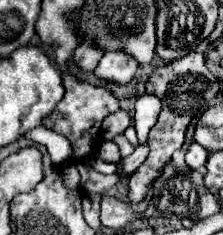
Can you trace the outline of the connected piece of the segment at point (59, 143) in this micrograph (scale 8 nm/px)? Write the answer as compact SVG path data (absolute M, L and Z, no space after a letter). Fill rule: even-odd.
M36 127L32 131L28 131L24 137L44 145L52 157L52 161L56 165L66 165L72 159L72 143L68 143L68 139L48 127Z

